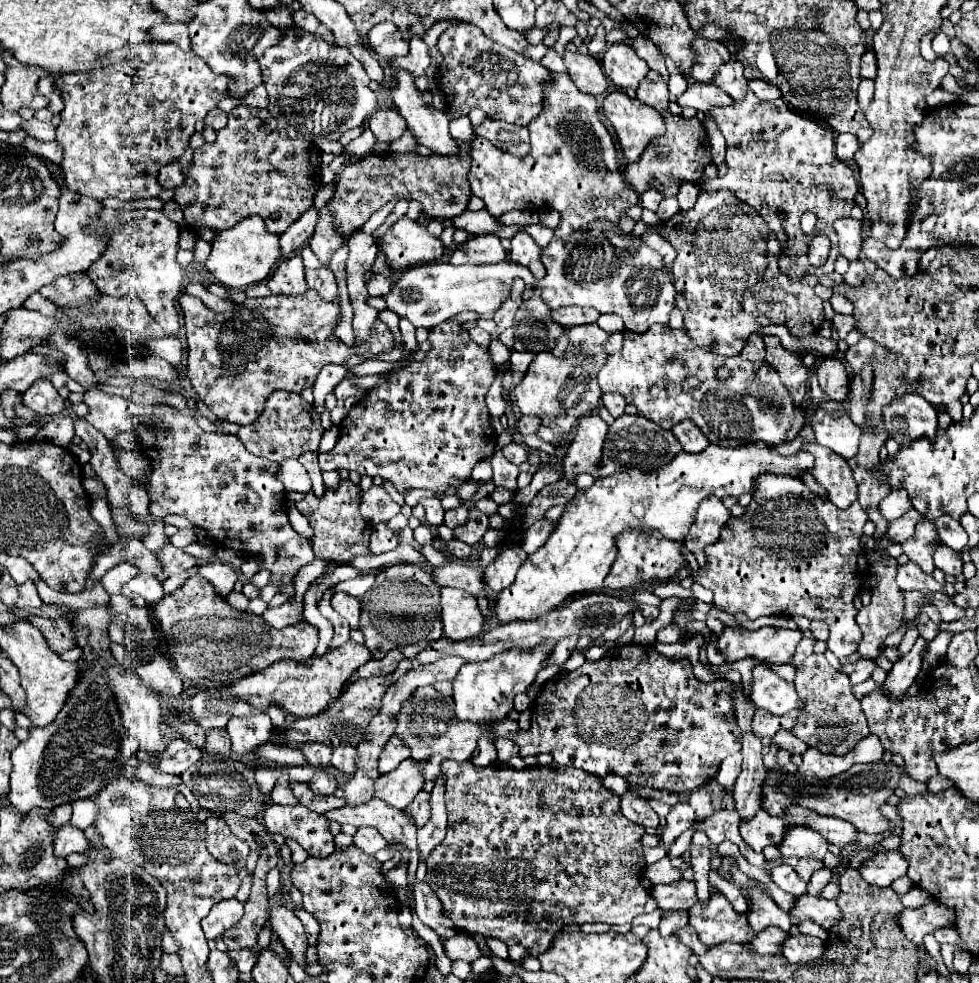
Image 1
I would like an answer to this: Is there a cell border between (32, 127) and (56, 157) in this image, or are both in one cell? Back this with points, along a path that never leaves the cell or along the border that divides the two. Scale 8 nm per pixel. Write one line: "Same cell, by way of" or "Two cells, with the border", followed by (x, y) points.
Two cells, with the border (29, 136), (36, 138), (36, 140), (40, 140), (40, 142), (56, 141)

